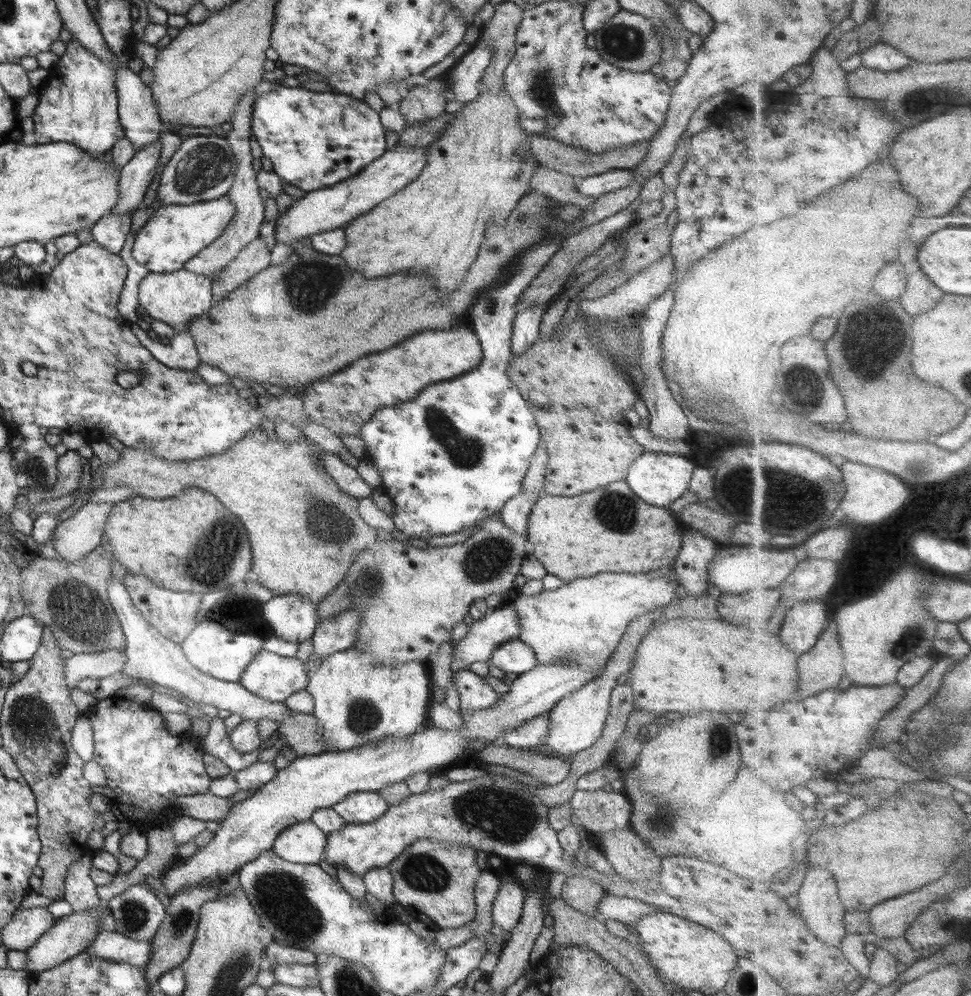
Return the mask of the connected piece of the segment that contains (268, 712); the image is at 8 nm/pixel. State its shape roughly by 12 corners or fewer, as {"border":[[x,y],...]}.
{"border":[[112,575],[107,595],[127,656],[120,673],[174,688],[250,721],[292,715],[284,702],[200,672]]}

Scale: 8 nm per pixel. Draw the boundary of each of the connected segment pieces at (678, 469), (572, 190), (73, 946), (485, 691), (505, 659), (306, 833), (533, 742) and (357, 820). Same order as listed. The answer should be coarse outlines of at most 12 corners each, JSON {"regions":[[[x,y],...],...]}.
{"regions":[[[646,451],[625,481],[636,497],[667,509],[689,490],[688,456]],[[540,166],[530,186],[582,210],[597,199],[578,190],[577,178]],[[100,912],[58,919],[26,951],[27,978],[85,952]],[[469,668],[454,672],[460,714],[491,707],[499,694]],[[518,639],[490,656],[500,670],[524,674],[539,664],[534,650]],[[310,819],[276,837],[271,850],[296,864],[325,860],[327,834]],[[549,712],[505,732],[498,742],[535,751],[550,730]],[[357,792],[331,807],[347,823],[380,818],[389,805],[379,793]]]}

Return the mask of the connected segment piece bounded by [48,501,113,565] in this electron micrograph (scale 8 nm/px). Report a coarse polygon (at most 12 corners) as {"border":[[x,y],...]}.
{"border":[[88,502],[48,542],[80,564],[102,542],[113,504]]}

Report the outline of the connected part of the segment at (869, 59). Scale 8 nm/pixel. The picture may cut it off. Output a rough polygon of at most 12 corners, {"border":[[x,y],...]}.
{"border":[[884,40],[863,49],[864,65],[881,71],[904,70],[910,56]]}

